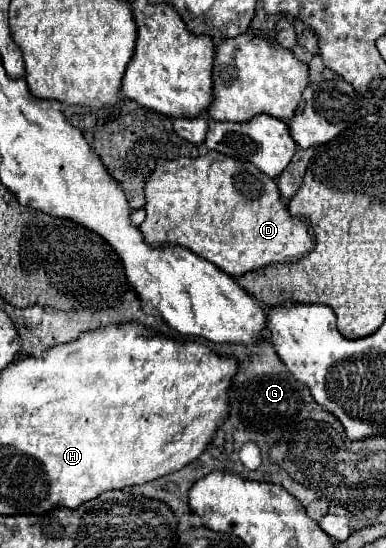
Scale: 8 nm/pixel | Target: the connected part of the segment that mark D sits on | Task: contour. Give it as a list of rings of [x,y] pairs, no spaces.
[[[207,152],[197,158],[177,158],[159,162],[145,186],[146,216],[139,226],[147,246],[183,246],[193,254],[213,262],[229,276],[243,276],[247,272],[265,268],[275,262],[293,262],[307,256],[313,248],[311,230],[305,218],[295,218],[281,204],[277,182],[259,172],[251,162],[239,162],[219,152]]]

